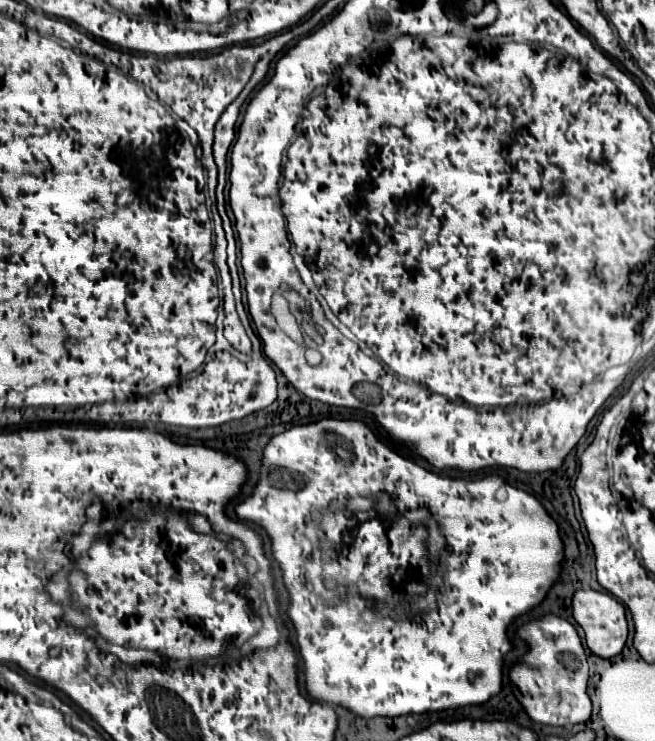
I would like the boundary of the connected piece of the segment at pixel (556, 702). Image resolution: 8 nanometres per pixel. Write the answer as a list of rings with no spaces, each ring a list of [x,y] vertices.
[[[545,615],[539,621],[523,625],[519,637],[531,645],[531,651],[509,673],[517,687],[517,699],[535,723],[543,725],[577,725],[587,723],[591,717],[591,699],[587,697],[589,663],[577,635],[577,629],[557,615]]]

